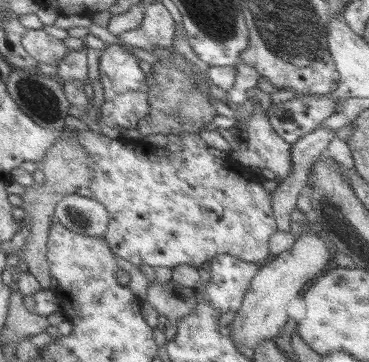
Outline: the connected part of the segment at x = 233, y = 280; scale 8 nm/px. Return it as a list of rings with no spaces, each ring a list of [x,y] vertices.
[[[224,254],[215,255],[207,264],[209,282],[199,282],[194,288],[218,315],[237,311],[251,278],[257,273],[257,264]]]

